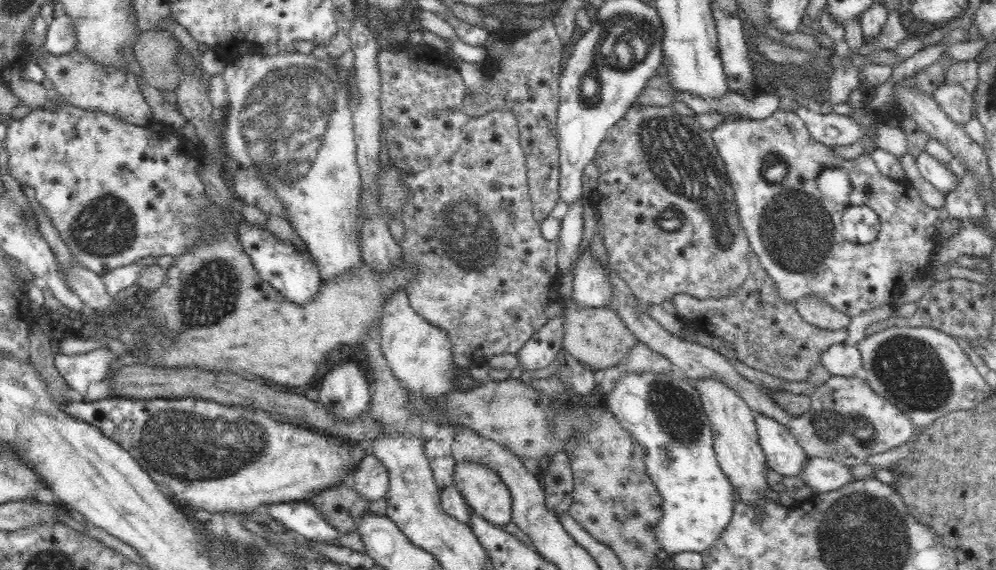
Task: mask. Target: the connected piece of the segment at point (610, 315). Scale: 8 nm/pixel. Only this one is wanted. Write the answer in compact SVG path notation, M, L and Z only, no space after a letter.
M572 297L563 301L565 307L563 322L563 348L588 365L594 371L619 365L628 356L630 349L637 343L632 331L612 309L606 307L578 307Z

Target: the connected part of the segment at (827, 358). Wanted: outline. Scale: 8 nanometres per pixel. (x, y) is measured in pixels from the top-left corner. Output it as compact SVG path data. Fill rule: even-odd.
M838 343L821 354L821 363L832 375L855 376L863 368L857 345Z

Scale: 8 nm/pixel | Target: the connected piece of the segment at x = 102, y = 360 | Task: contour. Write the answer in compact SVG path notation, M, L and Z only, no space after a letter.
M100 347L80 354L55 354L57 371L69 384L69 388L86 391L92 382L105 381L112 370L110 363L117 358L107 347Z

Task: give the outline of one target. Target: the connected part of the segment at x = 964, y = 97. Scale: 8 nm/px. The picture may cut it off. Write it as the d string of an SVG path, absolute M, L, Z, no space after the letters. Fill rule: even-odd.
M946 80L933 92L934 100L956 124L965 126L971 120L973 109L972 95L960 84Z

